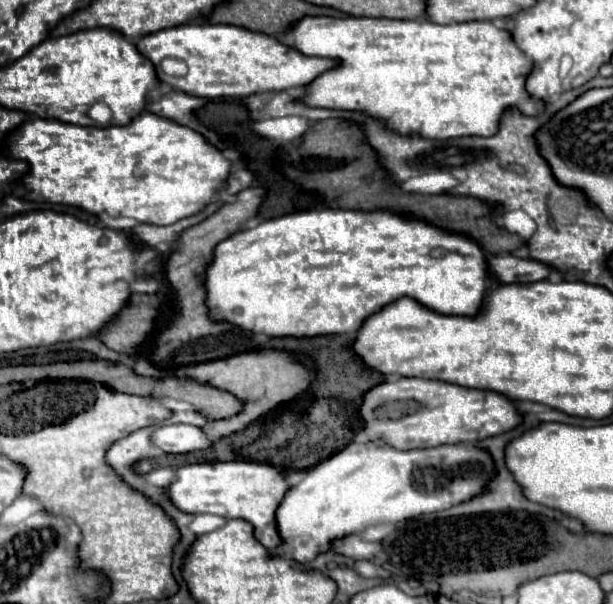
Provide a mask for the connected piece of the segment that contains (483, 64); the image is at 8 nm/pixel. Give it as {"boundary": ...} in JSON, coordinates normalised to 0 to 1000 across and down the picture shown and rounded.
{"boundary":[[[502,26],[502,33],[489,33],[489,40],[483,40],[483,46],[476,46],[476,53],[460,60],[460,70],[489,83],[499,93],[529,93],[529,96],[555,96],[558,106],[529,119],[525,126],[519,126],[506,142],[502,142],[502,156],[493,162],[502,175],[515,175],[515,179],[551,179],[551,182],[594,182],[604,192],[623,199],[626,205],[633,205],[633,212],[646,212],[646,219],[685,219],[685,225],[698,225],[705,232],[728,232],[728,228],[750,228],[750,225],[806,225],[812,219],[812,205],[816,195],[825,182],[842,179],[848,182],[855,192],[878,192],[887,185],[891,169],[868,162],[858,149],[858,129],[865,126],[868,113],[871,113],[871,99],[848,83],[838,73],[835,53],[812,46],[806,36],[741,36],[741,40],[711,40],[701,33],[633,33],[633,30],[538,30],[538,26]]]}

